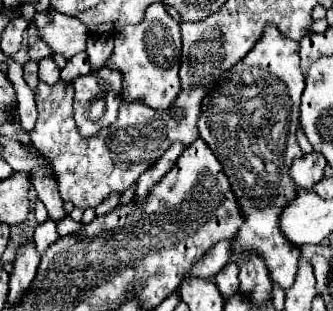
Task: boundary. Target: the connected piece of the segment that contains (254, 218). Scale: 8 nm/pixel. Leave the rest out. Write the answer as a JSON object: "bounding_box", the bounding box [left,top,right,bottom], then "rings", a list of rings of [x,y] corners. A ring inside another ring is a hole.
{"bounding_box":[197,27,305,289],"rings":[[[265,27],[265,35],[255,43],[249,55],[245,55],[241,63],[231,67],[217,81],[213,93],[205,97],[203,111],[197,123],[201,139],[205,139],[209,149],[219,157],[219,163],[223,165],[223,171],[229,177],[231,191],[237,197],[237,205],[243,217],[243,225],[231,241],[231,261],[241,265],[245,259],[251,259],[253,255],[261,257],[267,265],[271,281],[281,289],[289,289],[293,285],[299,263],[299,249],[297,245],[289,243],[283,237],[279,229],[279,217],[281,211],[285,209],[285,203],[295,199],[297,193],[297,187],[289,177],[289,169],[293,165],[293,159],[303,155],[297,143],[299,103],[301,103],[299,99],[303,89],[305,77],[299,69],[299,43],[293,39],[285,39],[285,35],[279,35],[277,27]]]}

